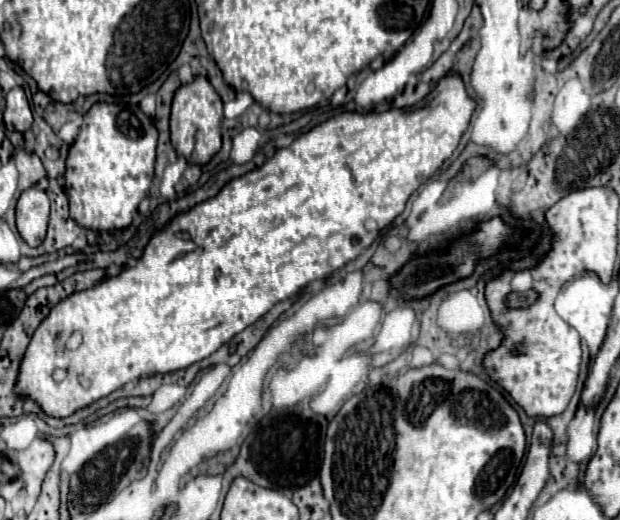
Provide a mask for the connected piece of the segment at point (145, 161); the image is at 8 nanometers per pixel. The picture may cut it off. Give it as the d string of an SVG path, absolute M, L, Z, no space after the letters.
M94 104L84 116L84 124L78 132L78 138L70 146L66 160L66 194L70 200L70 216L90 230L122 230L132 224L132 216L138 210L138 204L148 194L154 178L154 160L156 160L158 130L152 120L138 108L122 108L118 104Z

